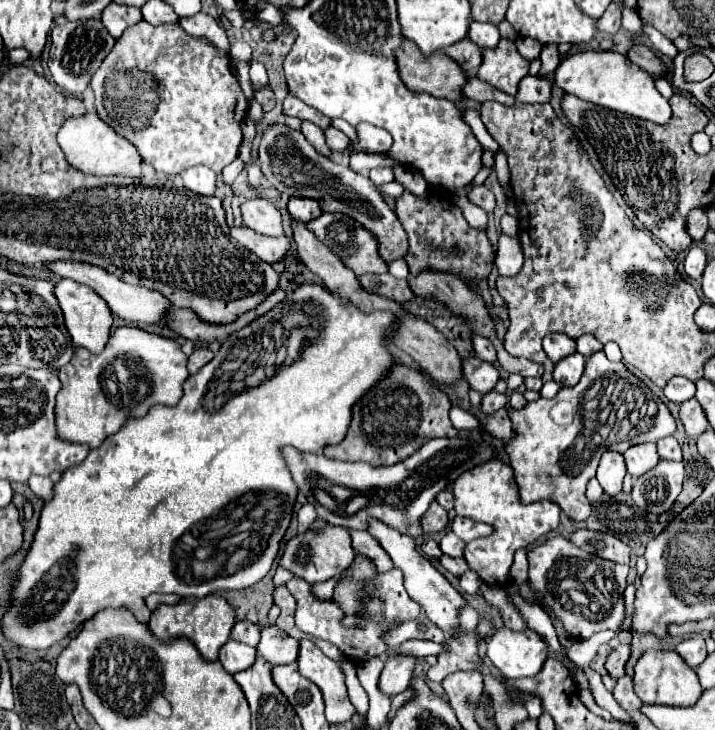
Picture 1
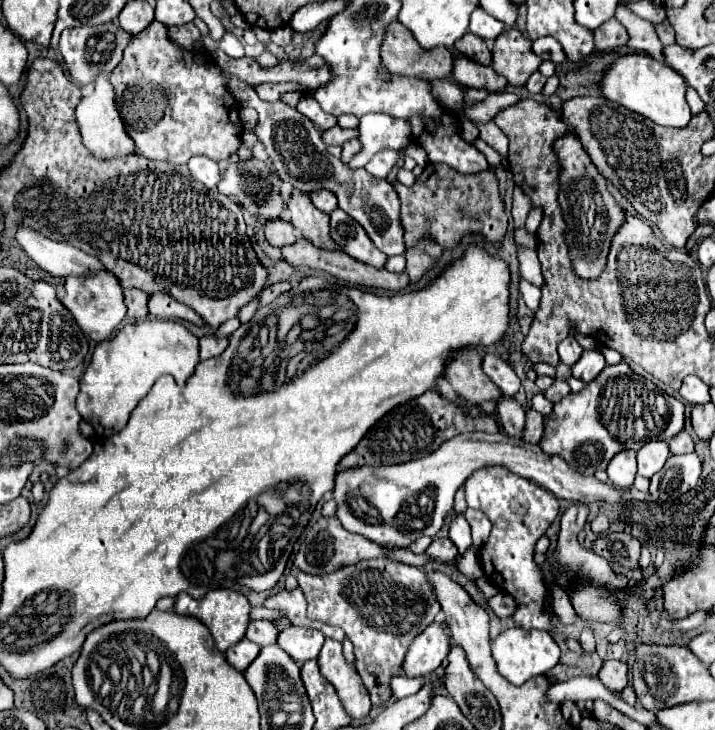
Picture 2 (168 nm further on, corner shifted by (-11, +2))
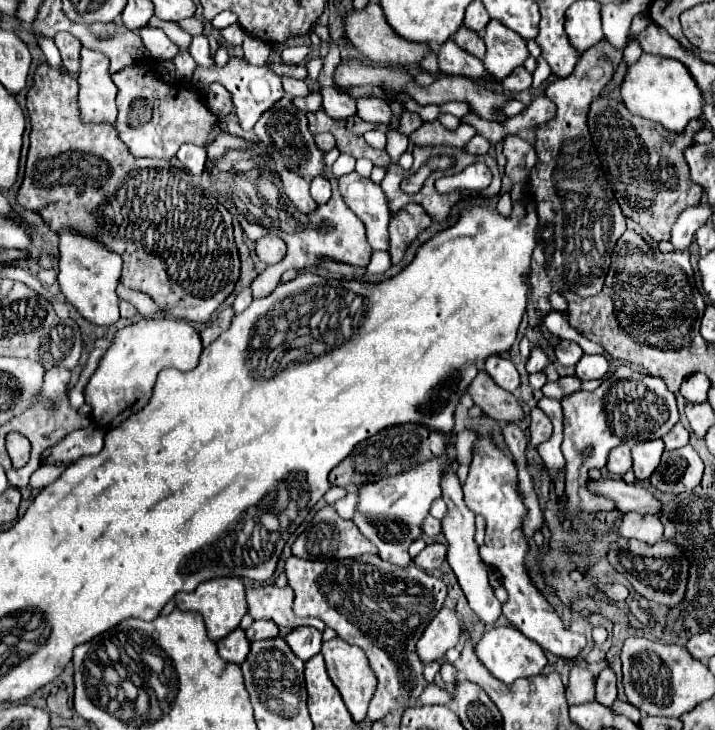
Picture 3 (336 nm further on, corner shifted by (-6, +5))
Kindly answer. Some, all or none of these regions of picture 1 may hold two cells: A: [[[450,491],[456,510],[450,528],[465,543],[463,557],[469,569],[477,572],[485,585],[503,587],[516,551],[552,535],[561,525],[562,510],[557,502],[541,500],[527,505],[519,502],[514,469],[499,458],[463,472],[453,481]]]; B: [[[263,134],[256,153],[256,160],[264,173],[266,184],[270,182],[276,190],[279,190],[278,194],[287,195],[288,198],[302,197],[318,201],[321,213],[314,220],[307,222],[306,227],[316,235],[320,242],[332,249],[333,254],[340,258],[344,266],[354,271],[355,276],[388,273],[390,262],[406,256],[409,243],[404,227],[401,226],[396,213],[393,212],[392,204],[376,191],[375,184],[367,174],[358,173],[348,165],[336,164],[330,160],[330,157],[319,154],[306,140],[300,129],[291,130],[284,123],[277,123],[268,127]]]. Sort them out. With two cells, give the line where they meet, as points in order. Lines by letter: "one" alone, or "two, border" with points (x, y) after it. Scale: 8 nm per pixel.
A: two, border (456, 515), (487, 522), (493, 528), (490, 535), (465, 543)
B: two, border (321, 211), (341, 211), (353, 217), (375, 236), (378, 242), (379, 253), (389, 262)

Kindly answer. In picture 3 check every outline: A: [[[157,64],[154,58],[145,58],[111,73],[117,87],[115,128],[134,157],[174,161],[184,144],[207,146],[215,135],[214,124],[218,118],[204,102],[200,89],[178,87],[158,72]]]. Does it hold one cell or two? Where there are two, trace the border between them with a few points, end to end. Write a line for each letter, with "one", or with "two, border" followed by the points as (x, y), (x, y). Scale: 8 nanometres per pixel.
A: one

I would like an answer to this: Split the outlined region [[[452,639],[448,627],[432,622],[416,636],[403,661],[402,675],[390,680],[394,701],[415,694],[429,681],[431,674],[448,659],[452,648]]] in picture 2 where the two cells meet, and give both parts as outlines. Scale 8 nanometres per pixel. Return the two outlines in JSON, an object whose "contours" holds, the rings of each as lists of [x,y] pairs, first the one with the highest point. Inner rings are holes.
{"contours":[[[[432,622],[413,639],[403,661],[402,673],[408,678],[430,678],[432,672],[442,666],[443,660],[448,659],[452,645],[448,627]]],[[[404,674],[394,676],[394,679],[390,680],[392,699],[394,701],[400,700],[419,692],[428,681],[429,678],[426,677],[408,678]]]]}

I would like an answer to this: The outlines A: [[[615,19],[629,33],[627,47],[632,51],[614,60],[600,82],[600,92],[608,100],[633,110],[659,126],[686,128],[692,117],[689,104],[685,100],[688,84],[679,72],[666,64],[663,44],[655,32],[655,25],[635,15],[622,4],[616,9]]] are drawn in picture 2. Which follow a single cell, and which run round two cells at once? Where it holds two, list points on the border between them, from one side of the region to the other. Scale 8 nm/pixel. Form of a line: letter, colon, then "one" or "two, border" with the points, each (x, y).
A: two, border (632, 51), (646, 52), (658, 61), (665, 63)

